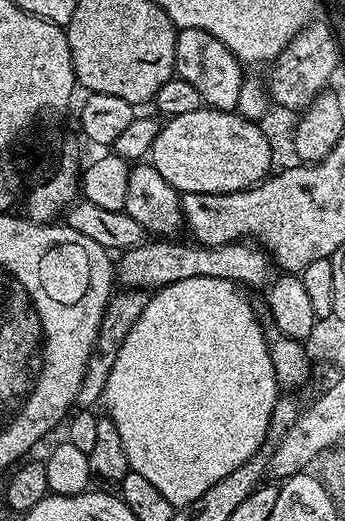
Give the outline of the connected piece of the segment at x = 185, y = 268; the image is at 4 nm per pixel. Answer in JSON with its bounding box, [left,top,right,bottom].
[116,241,272,289]

